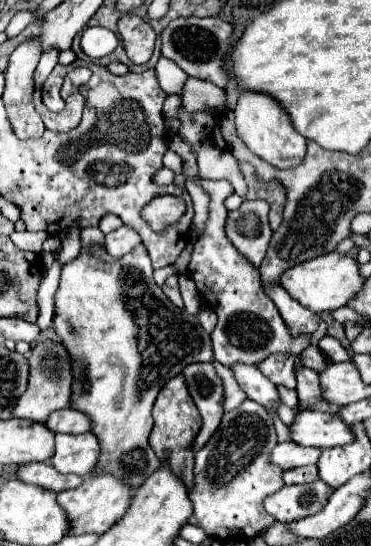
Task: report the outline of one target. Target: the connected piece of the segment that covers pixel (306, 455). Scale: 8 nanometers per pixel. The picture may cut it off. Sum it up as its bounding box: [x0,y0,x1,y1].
[270,442,322,470]

